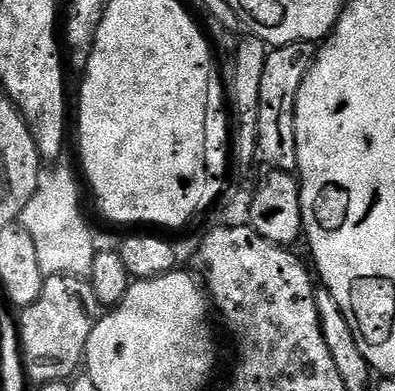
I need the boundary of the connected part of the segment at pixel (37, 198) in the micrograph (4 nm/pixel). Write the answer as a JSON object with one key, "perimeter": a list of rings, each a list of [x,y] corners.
{"perimeter":[[[52,165],[49,169],[41,170],[40,176],[38,177],[38,189],[34,193],[34,197],[30,197],[30,201],[26,201],[26,209],[20,214],[18,220],[19,226],[23,227],[25,231],[30,233],[30,241],[34,241],[34,253],[38,253],[38,265],[42,269],[44,276],[50,275],[78,275],[81,277],[88,277],[92,274],[92,266],[94,265],[94,257],[98,250],[98,244],[92,240],[92,231],[88,228],[88,223],[84,220],[84,215],[80,212],[80,187],[76,184],[76,175],[68,167],[56,167],[60,165]]]}

